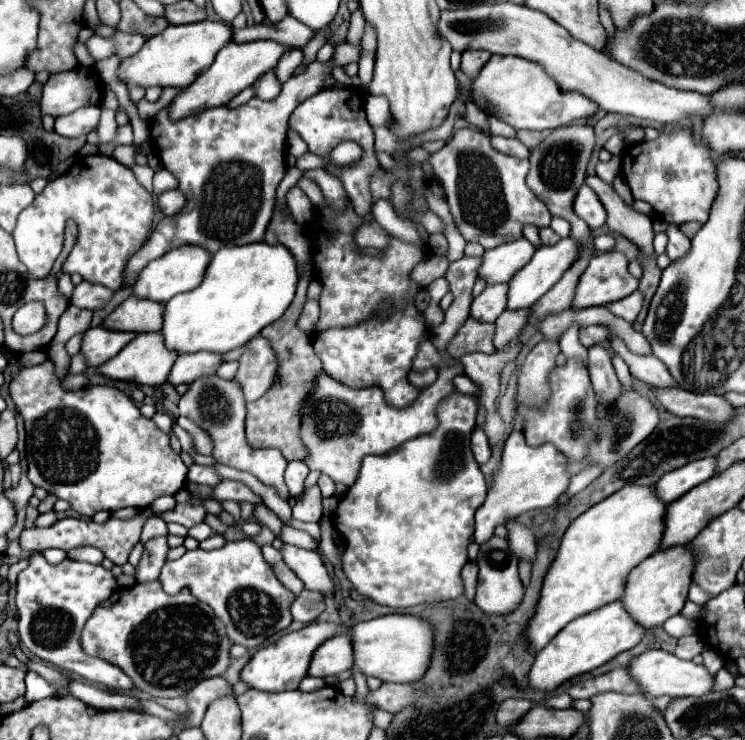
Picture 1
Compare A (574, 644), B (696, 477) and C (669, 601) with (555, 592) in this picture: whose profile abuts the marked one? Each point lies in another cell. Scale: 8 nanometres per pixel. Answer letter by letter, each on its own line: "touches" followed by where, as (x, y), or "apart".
A: touches (578, 617)
B: touches (658, 495)
C: touches (635, 567)

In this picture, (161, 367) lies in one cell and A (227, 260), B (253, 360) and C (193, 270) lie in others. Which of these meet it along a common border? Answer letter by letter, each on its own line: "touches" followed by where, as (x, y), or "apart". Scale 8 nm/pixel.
A: touches (166, 345)
B: apart
C: apart

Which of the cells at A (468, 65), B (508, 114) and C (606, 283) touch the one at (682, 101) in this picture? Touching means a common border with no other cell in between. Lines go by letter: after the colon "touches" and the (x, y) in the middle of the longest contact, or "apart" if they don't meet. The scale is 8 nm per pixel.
A: touches (478, 49)
B: touches (551, 76)
C: apart

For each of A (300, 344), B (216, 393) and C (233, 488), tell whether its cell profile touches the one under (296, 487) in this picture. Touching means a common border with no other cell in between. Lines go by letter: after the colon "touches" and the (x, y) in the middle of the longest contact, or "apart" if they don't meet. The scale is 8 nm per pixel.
A: touches (296, 460)
B: touches (284, 480)
C: apart

